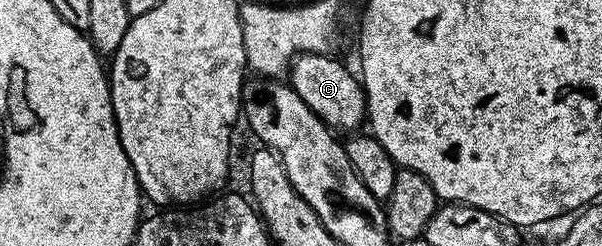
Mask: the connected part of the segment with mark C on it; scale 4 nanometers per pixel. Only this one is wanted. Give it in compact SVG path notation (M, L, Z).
M298 53L287 70L288 84L315 111L315 115L329 126L330 130L357 131L367 121L365 90L358 78L345 65L340 65L329 53Z

